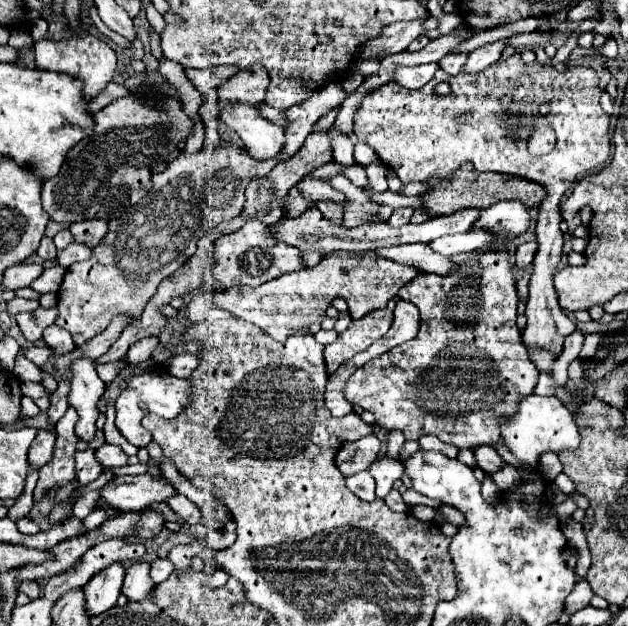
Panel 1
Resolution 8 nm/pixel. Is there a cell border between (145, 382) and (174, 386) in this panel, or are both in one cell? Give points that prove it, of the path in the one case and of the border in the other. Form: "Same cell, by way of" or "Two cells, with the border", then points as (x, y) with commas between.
Same cell, by way of (169, 397)

